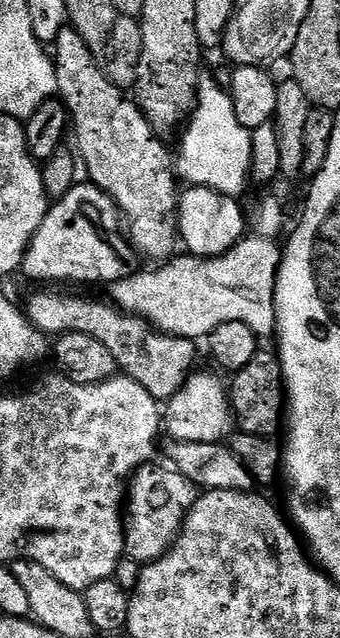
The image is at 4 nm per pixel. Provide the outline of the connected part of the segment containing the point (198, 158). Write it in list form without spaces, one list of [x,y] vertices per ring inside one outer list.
[[[203,77],[198,84],[198,102],[184,129],[181,131],[182,147],[176,150],[176,170],[190,186],[206,186],[218,193],[241,196],[246,181],[251,181],[250,161],[252,140],[250,131],[236,120],[227,87],[217,86],[212,79]]]

